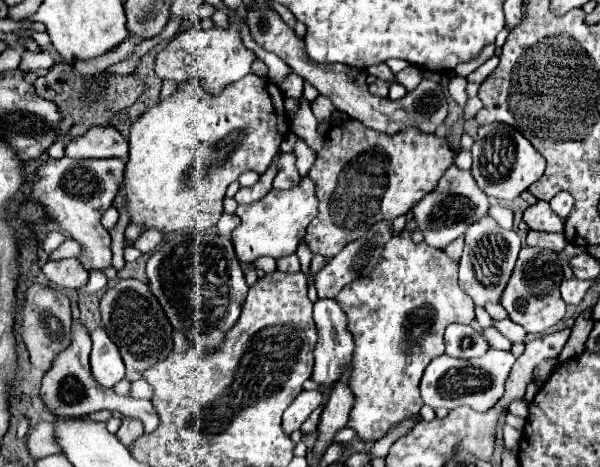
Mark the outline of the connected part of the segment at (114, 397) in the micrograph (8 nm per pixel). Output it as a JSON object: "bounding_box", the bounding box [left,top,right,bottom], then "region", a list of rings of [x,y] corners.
{"bounding_box":[42,322,158,432],"region":[[[74,322],[72,326],[72,344],[68,346],[68,350],[60,352],[58,358],[54,360],[52,368],[48,370],[48,374],[42,378],[42,400],[46,406],[46,412],[54,418],[80,418],[98,410],[116,410],[122,416],[132,416],[142,420],[144,424],[144,432],[154,432],[158,428],[158,414],[152,406],[150,400],[136,400],[130,396],[118,396],[114,390],[100,386],[90,372],[90,336],[86,332],[86,328],[80,322]]]}

